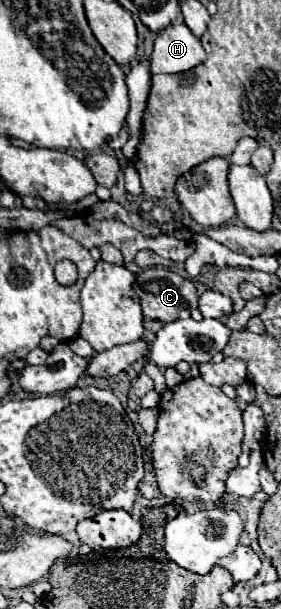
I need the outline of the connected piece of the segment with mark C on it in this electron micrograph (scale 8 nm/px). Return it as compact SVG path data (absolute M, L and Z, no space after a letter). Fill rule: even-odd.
M149 267L143 273L137 275L133 283L133 291L141 303L145 321L163 321L171 323L177 319L187 319L193 309L197 309L197 291L195 285L189 279L183 279L181 275L163 269L163 267Z

